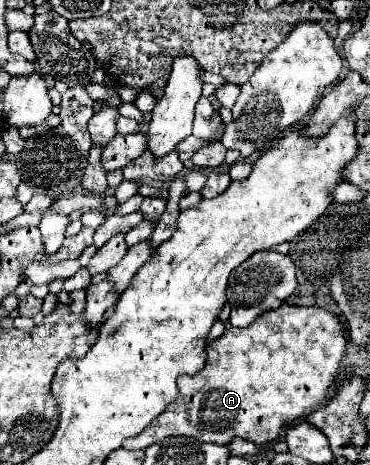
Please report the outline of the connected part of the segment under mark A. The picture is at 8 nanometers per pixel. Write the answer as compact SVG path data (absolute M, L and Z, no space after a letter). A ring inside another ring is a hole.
M293 305L265 311L247 329L227 329L207 345L205 367L193 377L183 377L175 403L143 433L125 439L123 449L145 449L175 435L211 437L213 443L225 435L225 445L235 437L269 445L285 425L325 399L345 355L343 333L343 323L331 311Z

